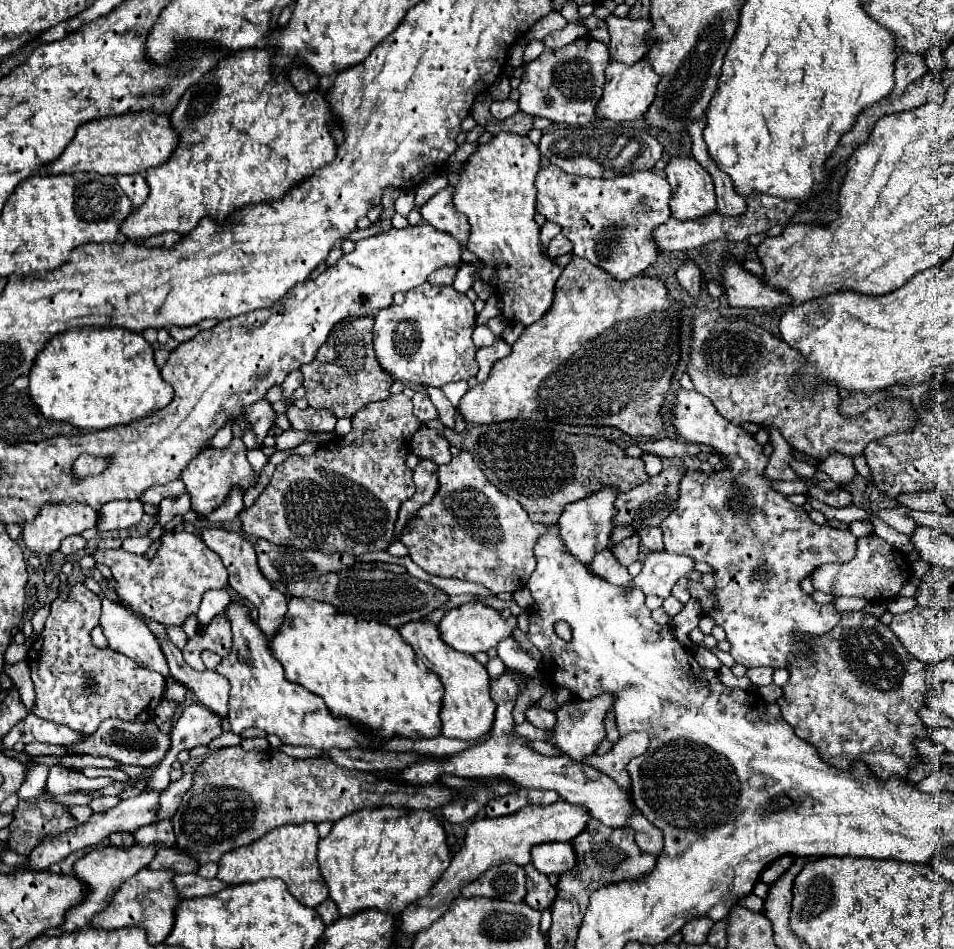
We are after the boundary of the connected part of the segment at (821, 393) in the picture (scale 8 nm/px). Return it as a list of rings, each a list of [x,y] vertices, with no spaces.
[[[703,311],[693,319],[693,343],[691,343],[691,359],[687,365],[687,373],[695,385],[695,391],[709,397],[711,403],[717,407],[717,411],[731,423],[741,425],[747,421],[753,421],[757,425],[775,425],[785,441],[821,461],[829,457],[829,451],[839,451],[847,457],[861,455],[865,445],[873,439],[881,439],[891,433],[903,433],[911,431],[917,425],[917,413],[907,399],[885,399],[867,409],[867,413],[853,419],[841,417],[837,407],[839,407],[839,395],[835,385],[819,385],[815,393],[809,395],[799,395],[793,387],[791,381],[799,381],[797,375],[803,369],[805,357],[797,351],[791,349],[785,341],[773,337],[765,329],[761,329],[755,323],[749,323],[745,319],[733,319],[733,317],[721,317],[719,311]]]

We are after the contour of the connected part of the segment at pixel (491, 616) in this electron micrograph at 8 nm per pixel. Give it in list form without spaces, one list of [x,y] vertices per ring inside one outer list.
[[[471,601],[471,603],[465,603],[461,607],[455,607],[451,609],[447,615],[443,615],[443,619],[439,621],[439,631],[441,631],[441,637],[443,641],[457,649],[457,651],[463,651],[463,653],[479,653],[479,651],[489,651],[489,649],[495,649],[497,643],[505,637],[511,637],[513,631],[517,629],[517,617],[503,617],[501,611],[493,609],[493,607],[487,607],[483,605],[481,601]]]

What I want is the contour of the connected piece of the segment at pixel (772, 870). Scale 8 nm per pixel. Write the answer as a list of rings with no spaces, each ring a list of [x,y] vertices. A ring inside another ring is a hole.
[[[779,857],[779,861],[773,861],[763,873],[761,873],[761,881],[767,885],[773,885],[785,871],[787,867],[793,863],[793,857]]]

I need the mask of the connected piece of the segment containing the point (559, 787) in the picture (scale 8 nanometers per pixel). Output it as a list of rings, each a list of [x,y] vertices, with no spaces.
[[[505,671],[501,677],[491,679],[489,683],[491,689],[491,699],[495,701],[495,721],[493,729],[489,733],[489,739],[481,745],[475,745],[463,753],[451,755],[445,761],[421,761],[415,765],[409,765],[407,769],[399,771],[401,777],[409,783],[433,783],[441,773],[451,773],[457,777],[509,777],[517,787],[533,787],[533,789],[555,789],[561,799],[573,803],[573,805],[583,805],[591,813],[593,819],[605,823],[607,827],[613,829],[625,829],[629,815],[637,809],[629,791],[619,787],[611,777],[605,773],[585,765],[585,763],[575,763],[569,757],[545,757],[533,751],[527,745],[525,737],[519,737],[513,733],[515,721],[513,721],[513,707],[515,699],[519,693],[519,681],[513,677],[513,673]]]

